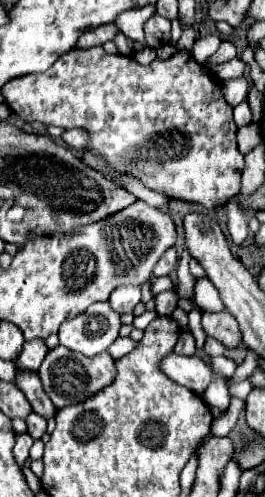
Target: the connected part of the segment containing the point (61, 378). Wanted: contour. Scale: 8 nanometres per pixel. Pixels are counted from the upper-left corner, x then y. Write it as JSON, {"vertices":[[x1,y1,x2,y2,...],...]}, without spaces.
{"vertices":[[58,345,56,349,48,351,38,375,44,385,44,391,48,393,48,397,56,405,56,409,62,409,64,405,70,405,70,403,72,405,84,403,86,399,94,397,104,387,112,385,116,379,116,365,108,351,94,355,94,357,84,357,82,353,72,353,72,351,64,349,62,345]]}

